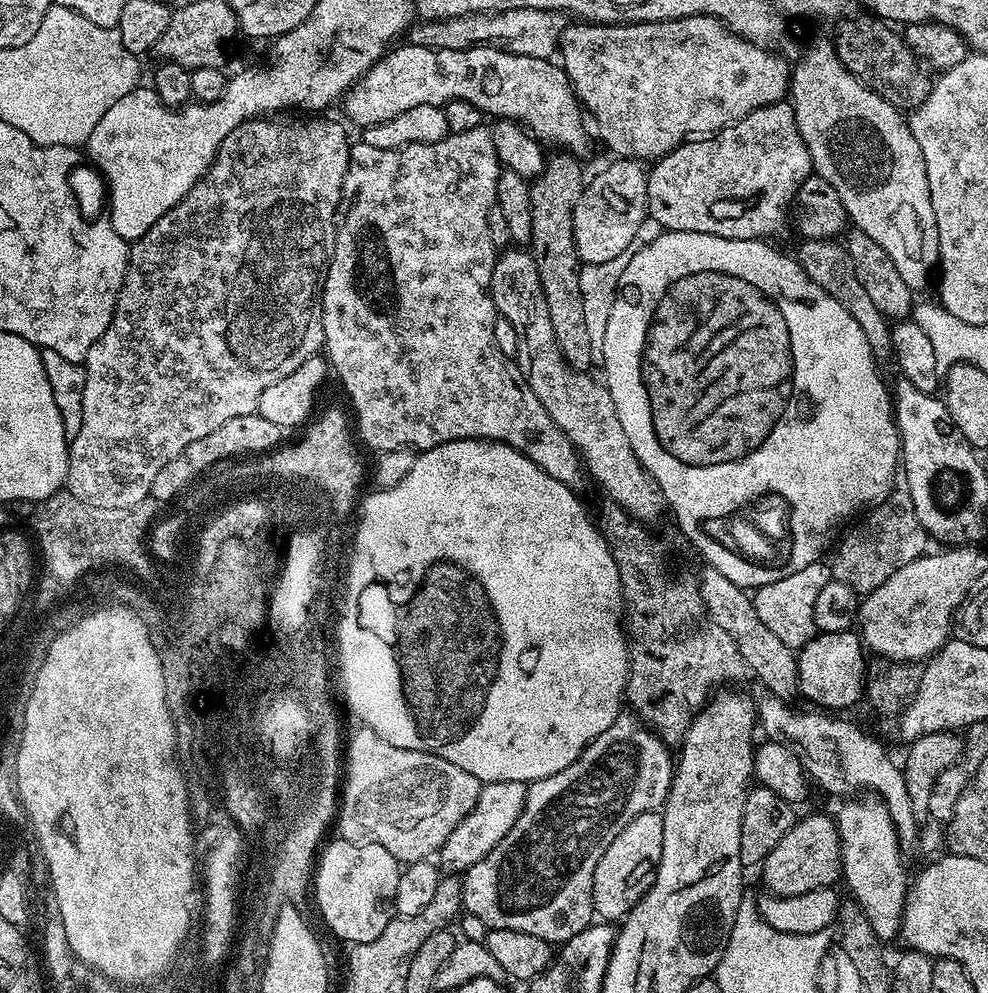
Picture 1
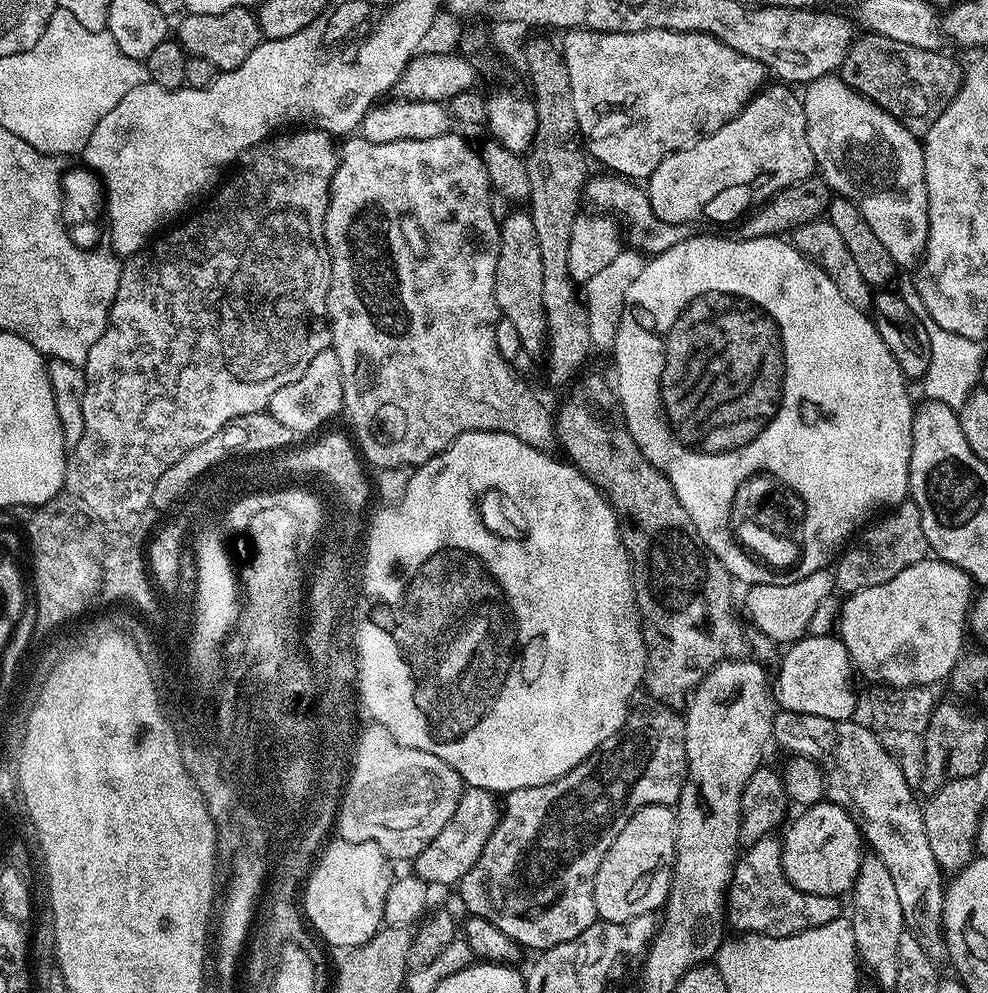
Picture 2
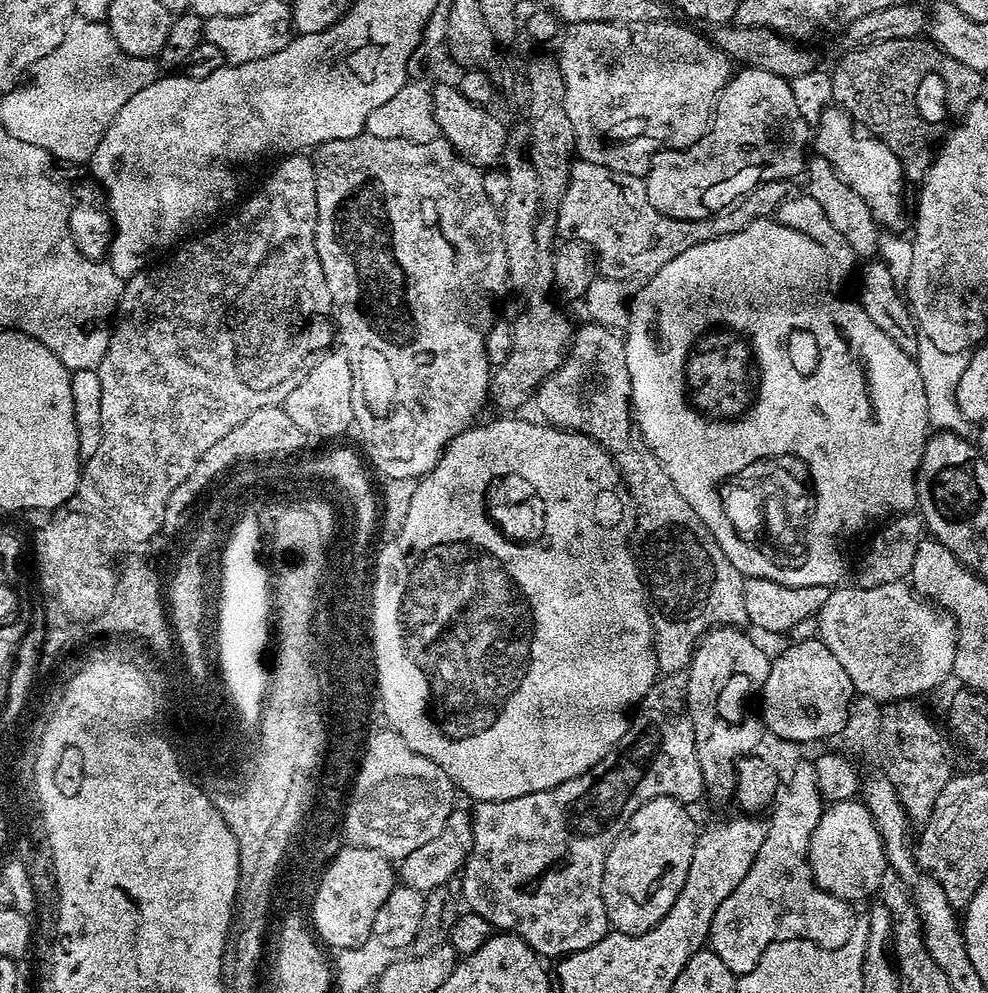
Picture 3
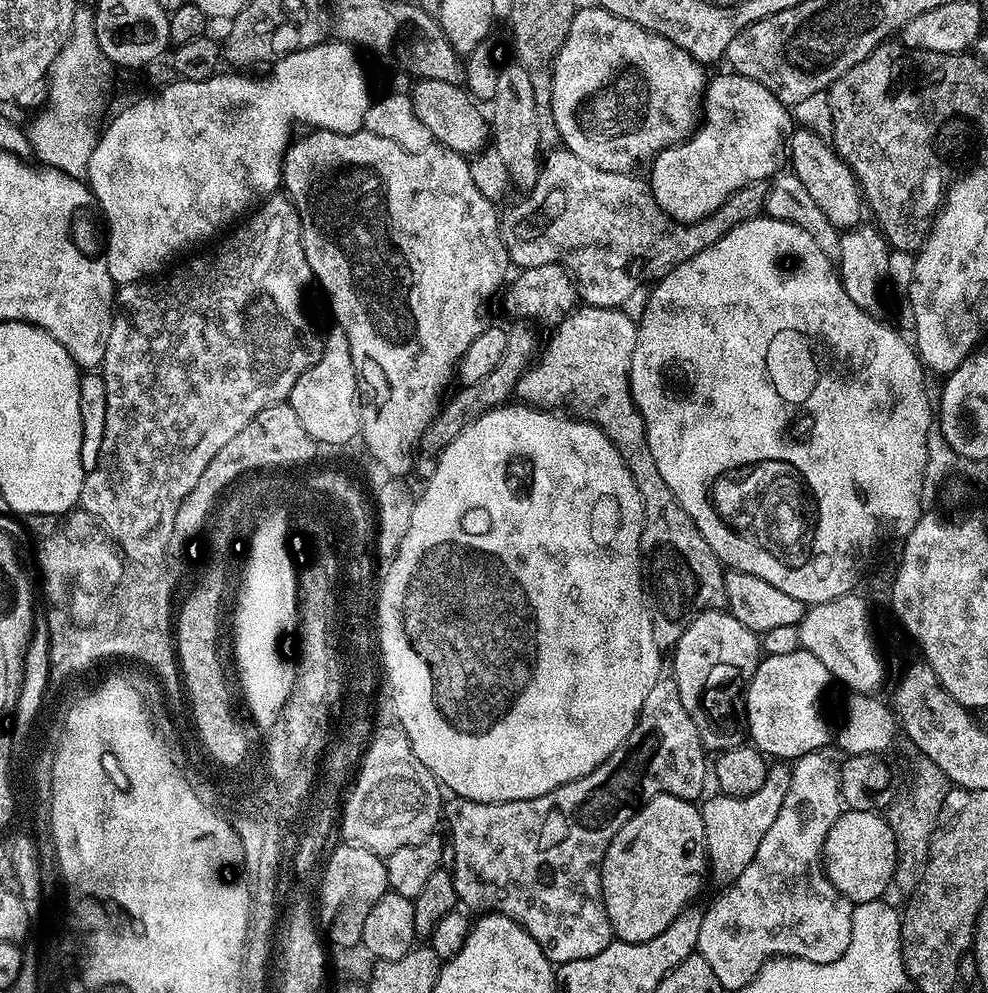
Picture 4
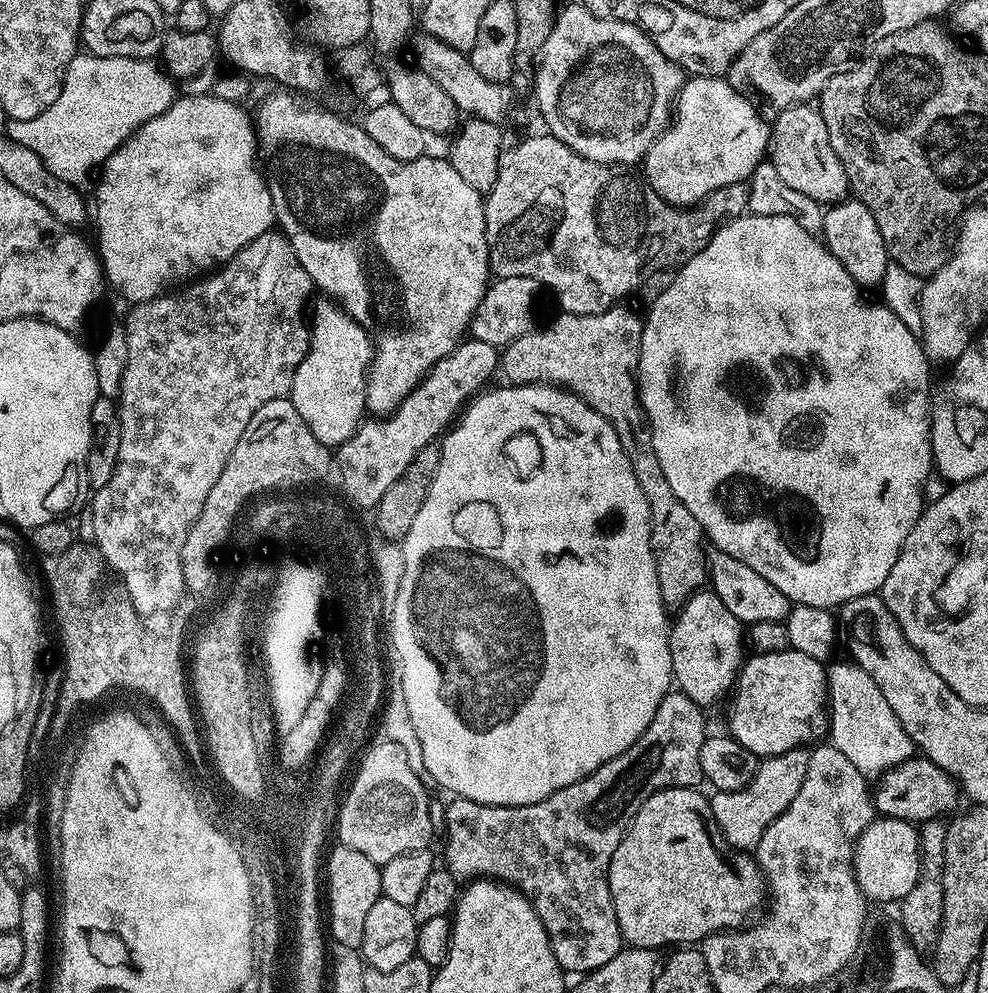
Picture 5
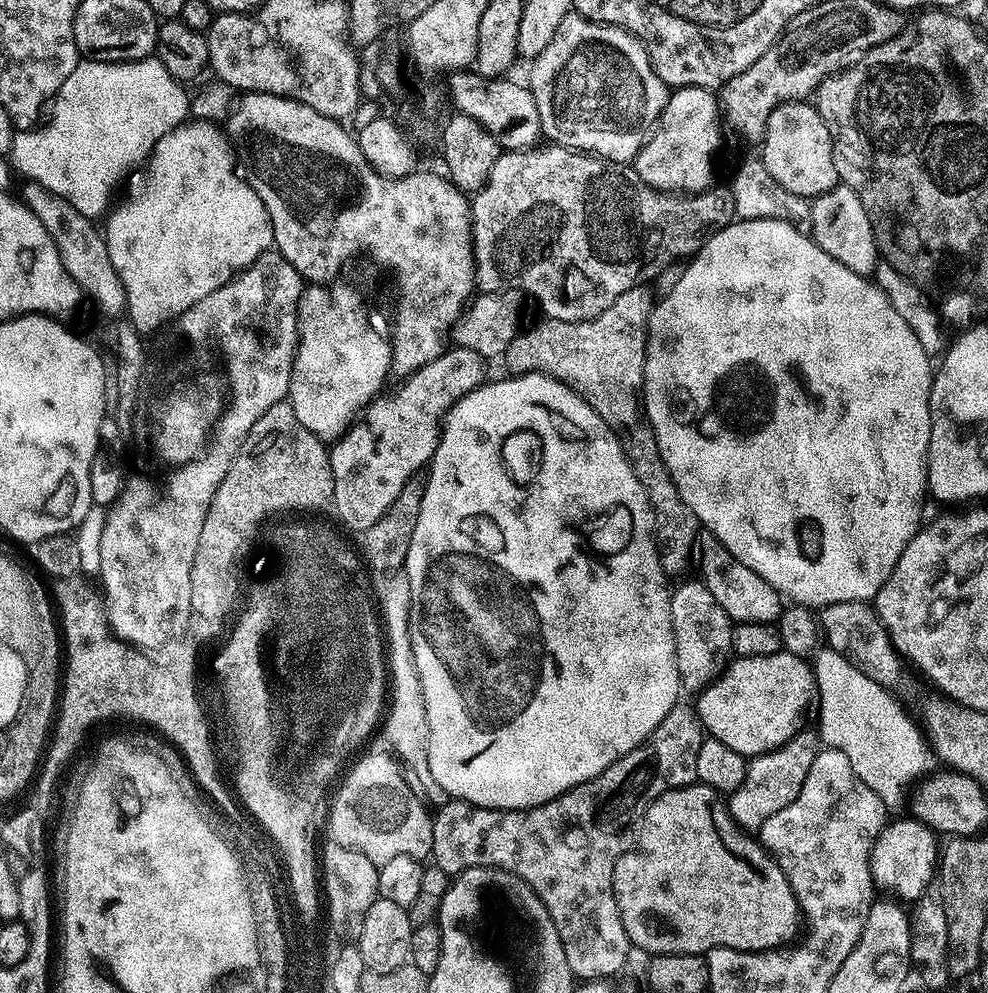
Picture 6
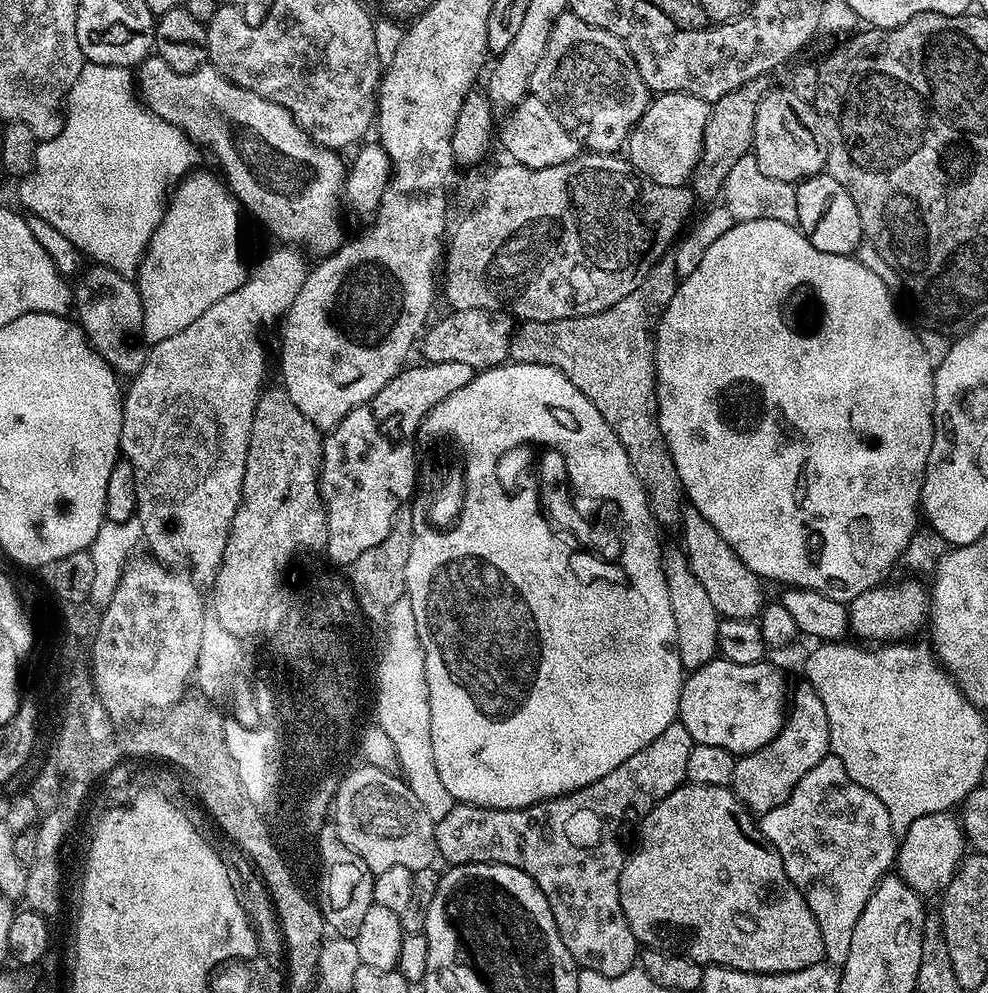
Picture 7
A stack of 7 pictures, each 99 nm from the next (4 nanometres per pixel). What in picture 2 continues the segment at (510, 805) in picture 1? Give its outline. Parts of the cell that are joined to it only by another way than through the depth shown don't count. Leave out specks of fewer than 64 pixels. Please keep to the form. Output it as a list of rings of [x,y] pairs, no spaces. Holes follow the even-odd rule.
[[[465,787],[461,791],[460,801],[450,822],[446,822],[446,826],[442,826],[442,830],[438,830],[436,837],[416,855],[414,875],[429,886],[459,885],[461,878],[474,866],[474,862],[478,862],[490,834],[494,834],[496,823],[500,821],[501,815],[501,805],[493,793],[481,788]]]

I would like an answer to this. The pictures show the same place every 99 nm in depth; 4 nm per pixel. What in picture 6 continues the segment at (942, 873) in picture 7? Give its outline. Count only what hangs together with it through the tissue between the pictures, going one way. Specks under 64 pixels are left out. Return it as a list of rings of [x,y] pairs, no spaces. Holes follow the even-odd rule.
[[[915,818],[895,820],[884,825],[882,834],[876,840],[872,851],[872,883],[877,889],[885,888],[888,891],[885,893],[901,901],[915,902],[928,891],[937,875],[938,836],[927,824]]]

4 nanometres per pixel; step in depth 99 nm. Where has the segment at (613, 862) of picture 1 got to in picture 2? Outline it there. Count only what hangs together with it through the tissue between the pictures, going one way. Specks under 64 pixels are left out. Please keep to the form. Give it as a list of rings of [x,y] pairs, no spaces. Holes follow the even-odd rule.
[[[651,804],[638,810],[630,818],[630,822],[622,826],[622,834],[618,834],[614,842],[610,842],[610,850],[606,850],[606,858],[602,858],[602,866],[598,866],[598,874],[594,878],[594,906],[597,917],[606,922],[626,922],[630,918],[651,916],[657,910],[663,909],[672,890],[672,867],[675,861],[675,811],[666,804]]]

